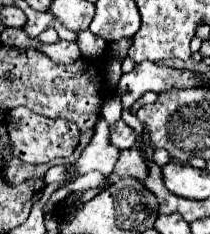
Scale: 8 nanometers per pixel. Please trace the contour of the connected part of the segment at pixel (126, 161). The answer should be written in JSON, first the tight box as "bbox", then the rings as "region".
{"bbox":[113,149,149,179],"region":[[[129,149],[129,151],[123,151],[115,169],[113,169],[113,175],[117,177],[137,177],[137,179],[145,179],[149,175],[149,167],[145,165],[145,157],[139,149]]]}

